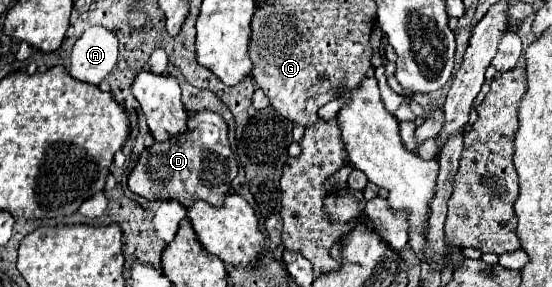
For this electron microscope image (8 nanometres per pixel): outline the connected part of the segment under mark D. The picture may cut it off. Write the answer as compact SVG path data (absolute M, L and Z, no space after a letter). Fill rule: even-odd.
M200 111L188 119L186 133L164 143L154 143L140 155L138 165L128 177L128 187L144 199L174 199L186 209L194 205L194 201L222 205L236 173L238 163L228 143L228 125L214 111Z

